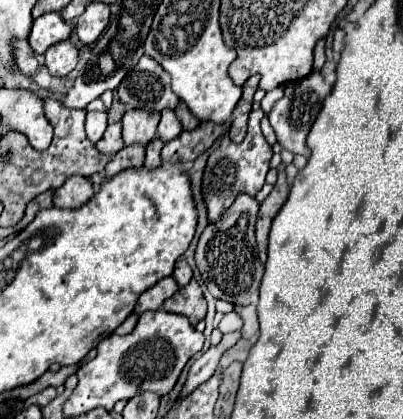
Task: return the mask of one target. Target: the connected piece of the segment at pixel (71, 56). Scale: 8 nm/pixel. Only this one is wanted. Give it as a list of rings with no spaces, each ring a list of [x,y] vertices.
[[[57,42],[45,52],[45,66],[53,76],[67,76],[77,64],[77,48],[69,42]]]

